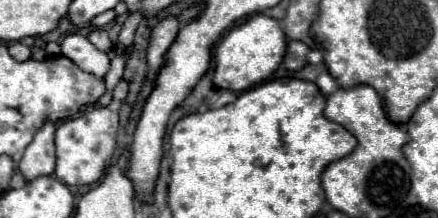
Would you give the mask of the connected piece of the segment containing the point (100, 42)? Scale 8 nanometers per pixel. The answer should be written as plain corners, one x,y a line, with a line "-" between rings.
93,28
87,38
89,38
89,42
91,42
95,48
99,48
101,52
109,52
109,50
113,48
113,44
111,44
107,32
101,30
101,28

